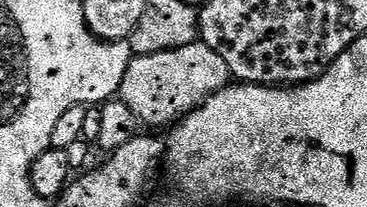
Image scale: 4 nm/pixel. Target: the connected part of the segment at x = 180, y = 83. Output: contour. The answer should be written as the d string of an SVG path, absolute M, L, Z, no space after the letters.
M197 41L166 53L135 56L120 86L118 99L137 114L141 124L167 128L190 114L195 107L203 105L229 83L226 61L222 61L217 51Z

